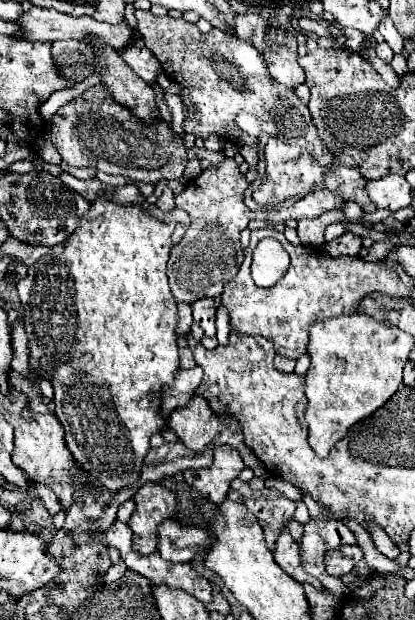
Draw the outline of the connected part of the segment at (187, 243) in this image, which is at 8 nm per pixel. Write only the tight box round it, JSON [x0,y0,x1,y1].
[167,157,345,303]

